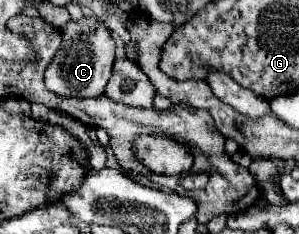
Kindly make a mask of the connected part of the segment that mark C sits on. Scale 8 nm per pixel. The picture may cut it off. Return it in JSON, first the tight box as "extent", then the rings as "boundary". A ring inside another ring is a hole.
{"extent":[45,17,115,97],"boundary":[[[83,17],[79,21],[69,21],[61,29],[61,45],[53,57],[53,61],[45,69],[45,85],[67,97],[99,97],[111,77],[113,61],[115,61],[115,39],[111,31],[99,17]]]}

